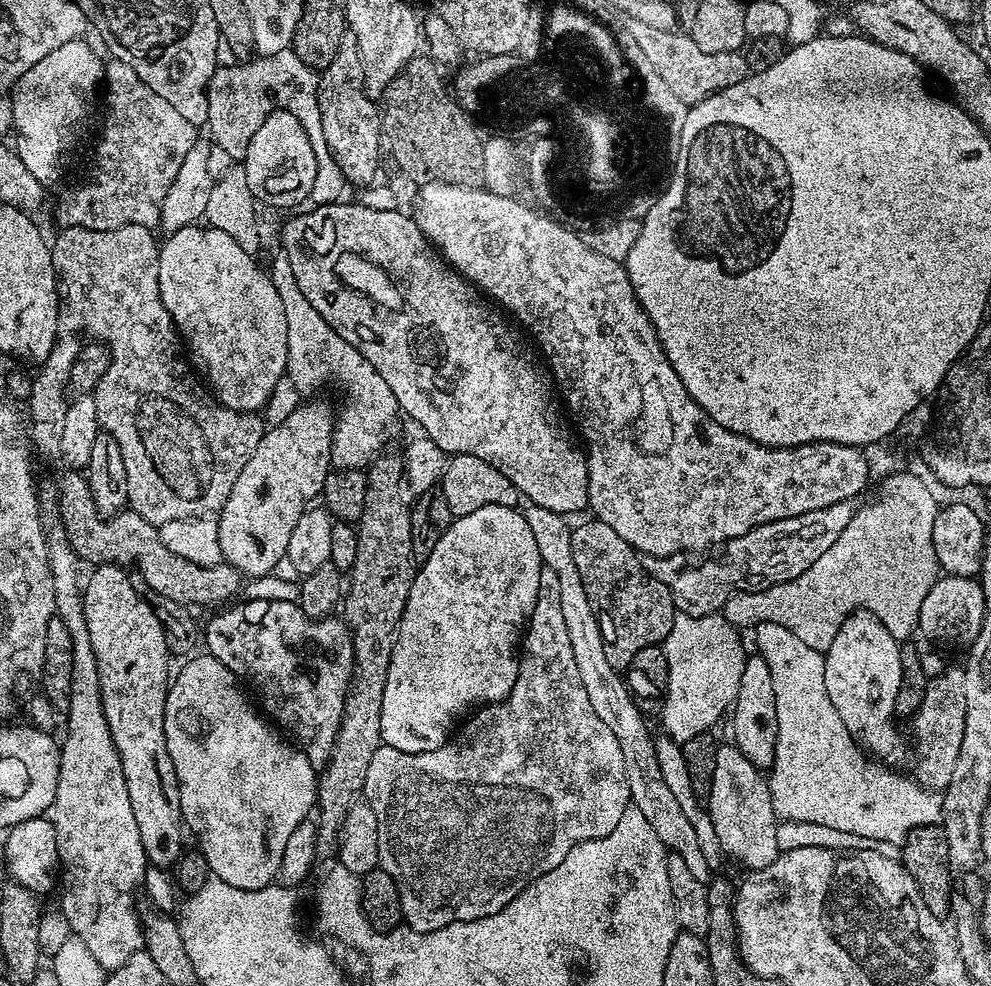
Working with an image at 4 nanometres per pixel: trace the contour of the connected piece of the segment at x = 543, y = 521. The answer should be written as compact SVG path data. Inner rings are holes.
M528 504L523 509L523 514L530 526L530 534L534 534L534 542L538 542L541 565L554 570L558 578L562 618L566 621L566 634L570 634L570 646L574 650L578 678L582 678L582 686L586 686L586 698L590 698L594 714L602 718L602 722L606 722L606 730L610 730L610 734L618 738L631 807L638 809L642 818L650 822L650 830L654 830L658 842L662 842L671 855L677 856L700 884L707 885L710 880L710 866L698 846L694 828L687 821L686 814L682 814L674 794L670 794L670 789L666 787L666 782L662 782L662 770L658 770L656 758L656 740L648 733L648 724L644 721L647 720L645 713L640 711L636 701L632 699L625 677L610 666L610 662L606 662L606 650L596 615L586 598L582 578L578 578L578 566L574 566L572 528L564 521L567 519L561 513L551 512L537 504Z

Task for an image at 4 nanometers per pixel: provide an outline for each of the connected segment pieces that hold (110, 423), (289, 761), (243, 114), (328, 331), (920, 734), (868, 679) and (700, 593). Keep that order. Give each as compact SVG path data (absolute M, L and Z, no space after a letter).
M125 226L113 232L89 232L86 228L65 227L64 233L57 238L56 244L51 245L52 265L56 271L58 292L62 297L62 320L65 325L72 328L84 328L88 336L93 336L93 341L99 342L108 353L108 369L104 377L98 382L95 390L96 420L101 429L116 443L122 452L122 462L126 466L126 486L128 487L128 508L138 513L146 522L155 526L163 526L179 520L196 522L201 518L208 518L211 514L219 513L223 508L226 498L230 498L230 490L234 490L234 482L238 482L238 474L250 462L254 450L260 444L262 427L252 414L233 412L224 407L223 403L215 399L204 397L205 389L196 385L197 377L188 373L184 360L180 357L181 345L178 343L178 333L174 321L170 318L166 306L160 297L160 248L158 240L152 237L149 229L139 226Z
M207 654L200 655L189 659L185 663L189 664L177 676L175 673L171 677L166 706L164 707L164 741L166 742L166 750L170 754L170 762L174 766L176 783L180 785L180 815L187 831L189 828L196 835L197 842L200 843L200 852L204 855L201 856L203 863L209 864L210 867L225 874L244 872L244 881L242 881L244 891L257 892L260 888L269 887L275 881L272 879L277 879L280 876L282 850L286 850L286 841L290 839L290 834L294 834L294 830L298 830L300 824L309 819L308 811L313 811L316 808L318 776L314 769L308 765L308 760L304 757L304 753L289 743L255 707L252 709L248 705L247 698L240 693L241 685L236 677L232 675L232 672L216 663L211 656Z
M291 49L286 51L279 51L274 56L258 61L258 63L250 72L250 76L246 79L240 74L230 74L224 70L218 70L212 76L211 82L208 83L208 98L207 98L207 129L213 140L216 142L215 147L219 148L230 158L236 162L243 161L246 150L249 149L250 142L253 136L257 134L257 130L262 126L262 122L275 111L276 106L279 109L287 110L292 113L292 116L299 120L299 124L306 132L310 146L314 149L314 158L316 162L316 172L314 186L312 187L309 199L313 205L327 206L337 203L343 196L341 196L344 188L346 189L346 181L340 172L340 167L333 160L333 156L329 152L329 147L326 146L325 135L322 131L321 111L315 102L315 94L319 84L319 75L312 69L305 66Z
M283 252L277 253L272 260L272 273L270 279L273 288L276 288L280 300L280 311L286 314L287 330L287 379L292 379L292 384L300 392L316 392L323 384L336 383L344 391L344 409L340 412L340 420L335 421L332 430L332 468L336 470L360 470L363 464L371 465L372 459L376 456L376 451L380 448L380 443L384 440L384 435L396 424L398 409L396 399L382 382L382 376L366 358L354 346L346 343L335 330L330 327L327 320L324 320L318 310L298 290L298 282L294 278L294 270L290 270L289 256Z
M949 667L944 675L928 685L924 699L911 717L912 736L916 739L915 779L921 788L943 793L954 766L958 763L958 750L962 750L962 734L966 730L966 694L964 693L963 667Z
M857 610L848 616L838 630L827 651L823 653L824 677L826 678L826 694L830 694L830 702L834 710L838 710L838 718L846 726L846 730L861 749L873 752L884 760L896 760L904 746L900 741L900 732L892 721L897 715L896 700L904 687L904 663L900 660L901 645L886 630L886 626L873 613Z
M840 502L811 516L765 525L738 540L729 541L721 560L708 560L697 568L684 568L681 572L669 574L666 587L672 596L672 604L677 613L708 616L719 613L724 603L738 592L762 592L806 574L806 570L810 570L810 566L814 566L834 542L838 542L838 536L850 526L857 511L855 503Z

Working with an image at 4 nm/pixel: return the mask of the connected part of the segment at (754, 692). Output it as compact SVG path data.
M759 654L747 657L737 698L730 708L734 747L760 770L771 769L778 742L778 717L770 667Z

